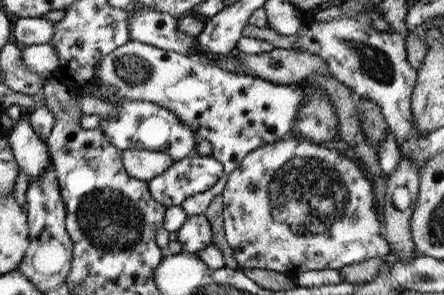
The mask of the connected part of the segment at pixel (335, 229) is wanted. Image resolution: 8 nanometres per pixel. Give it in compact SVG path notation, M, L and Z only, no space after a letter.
M292 136L267 143L246 154L227 174L220 194L225 241L240 269L271 270L290 277L307 270L334 270L389 256L372 189L372 179L351 161L348 152L332 152Z

